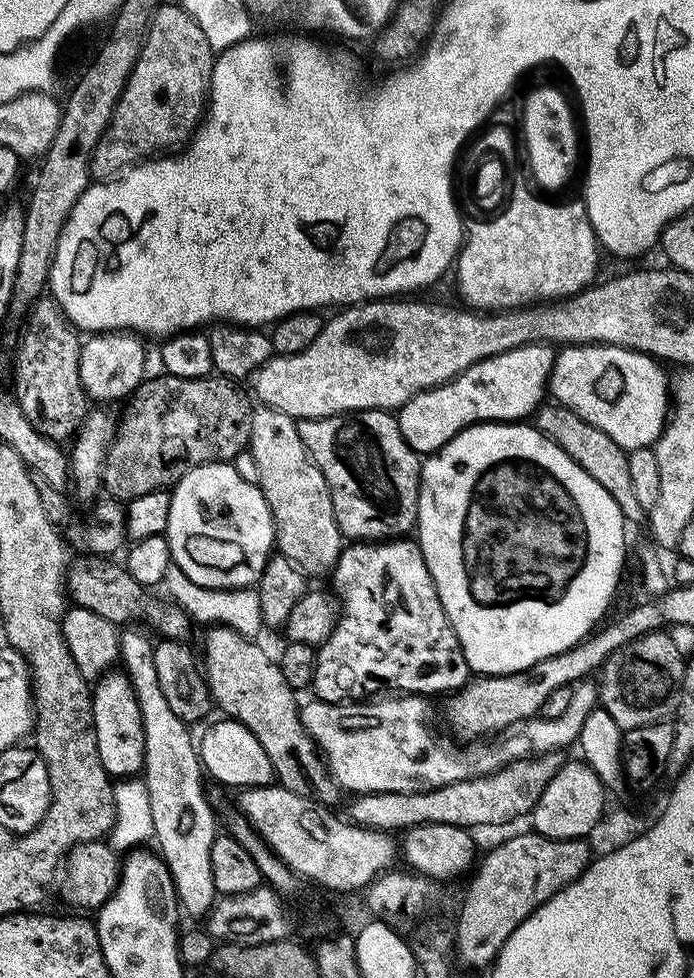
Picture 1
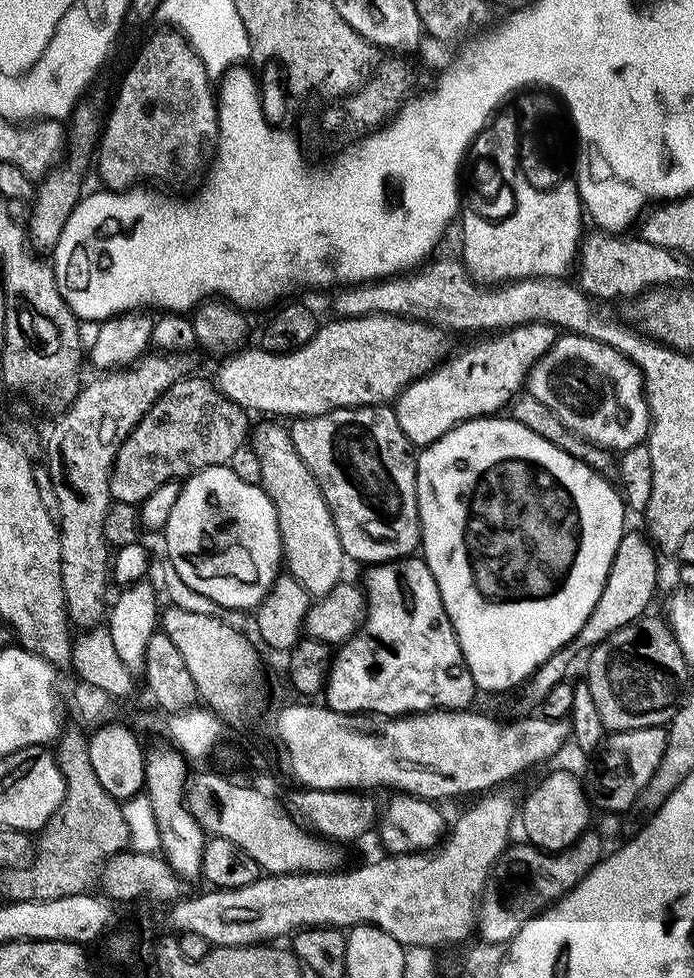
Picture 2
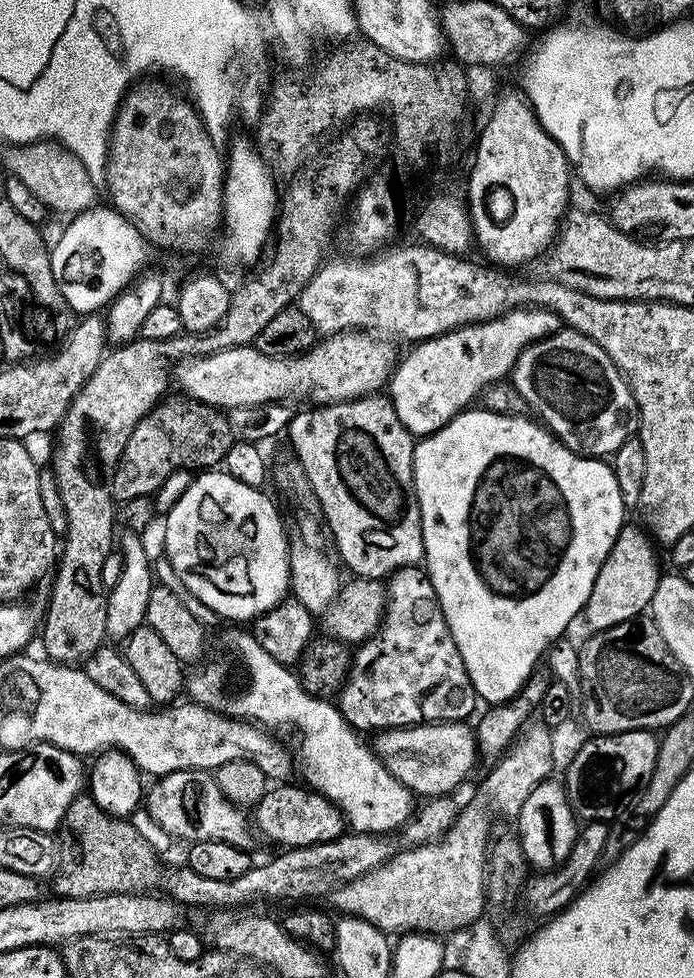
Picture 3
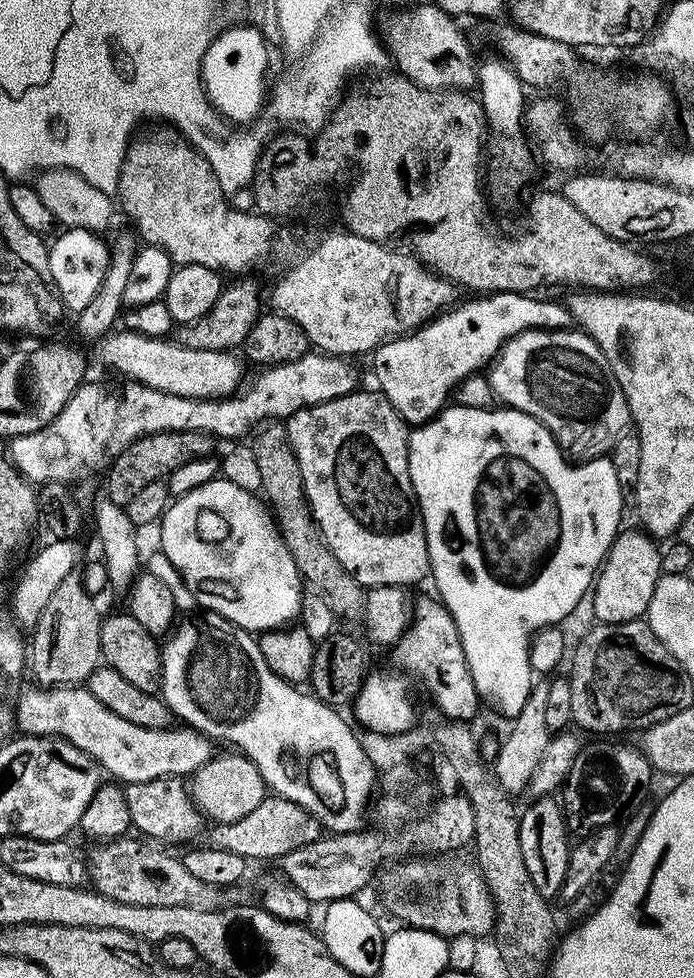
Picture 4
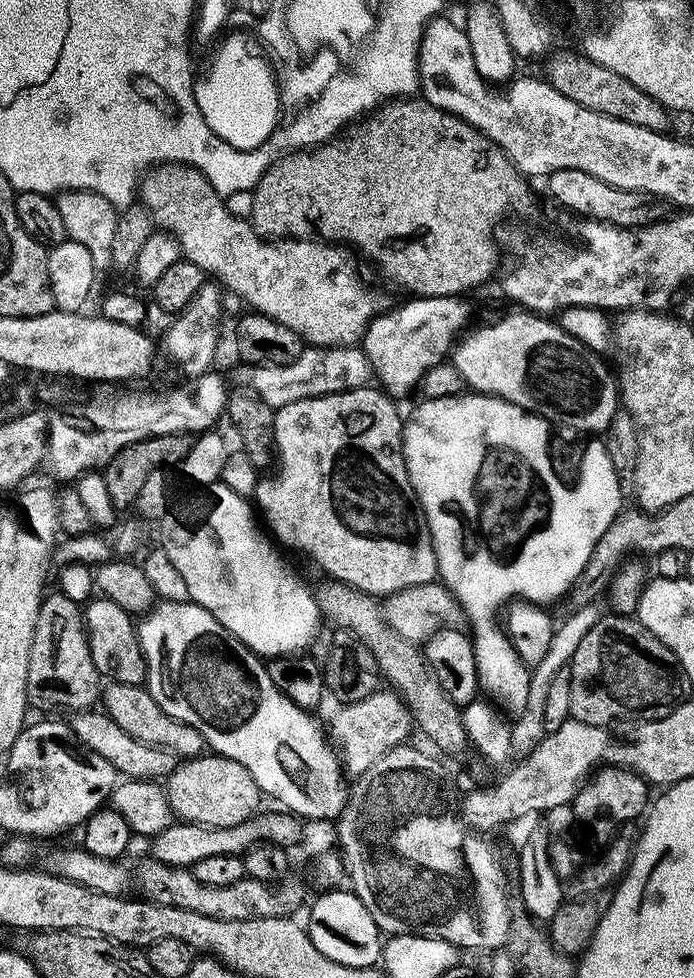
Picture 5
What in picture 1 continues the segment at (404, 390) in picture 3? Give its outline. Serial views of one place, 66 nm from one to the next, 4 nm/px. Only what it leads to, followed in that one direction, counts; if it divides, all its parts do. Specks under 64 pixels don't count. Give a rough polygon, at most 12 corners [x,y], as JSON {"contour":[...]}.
{"contour":[[523,344],[410,398],[400,429],[431,454],[464,428],[531,417],[554,352]]}

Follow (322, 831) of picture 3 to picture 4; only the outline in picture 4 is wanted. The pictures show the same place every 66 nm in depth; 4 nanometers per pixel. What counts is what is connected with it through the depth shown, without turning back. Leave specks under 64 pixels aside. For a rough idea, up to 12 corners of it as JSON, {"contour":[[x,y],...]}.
{"contour":[[275,794],[217,823],[211,847],[279,861],[320,839],[320,821]]}

